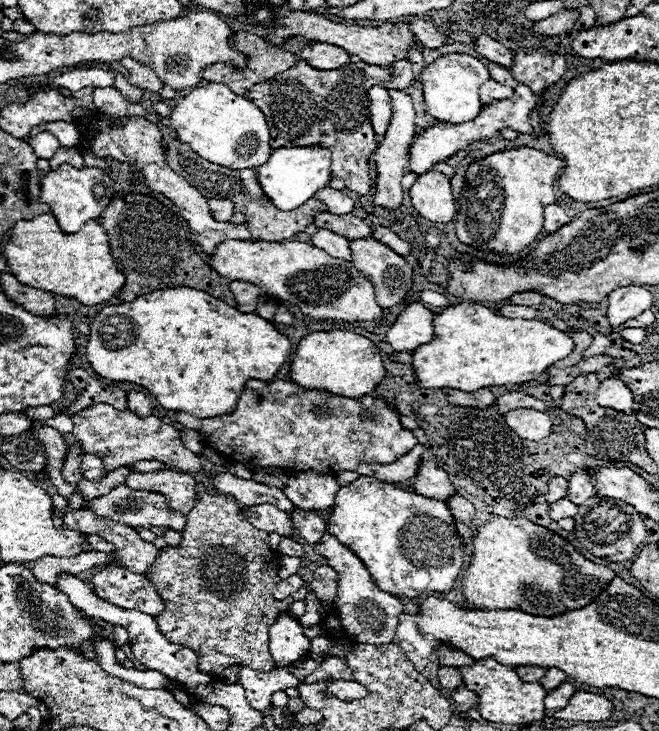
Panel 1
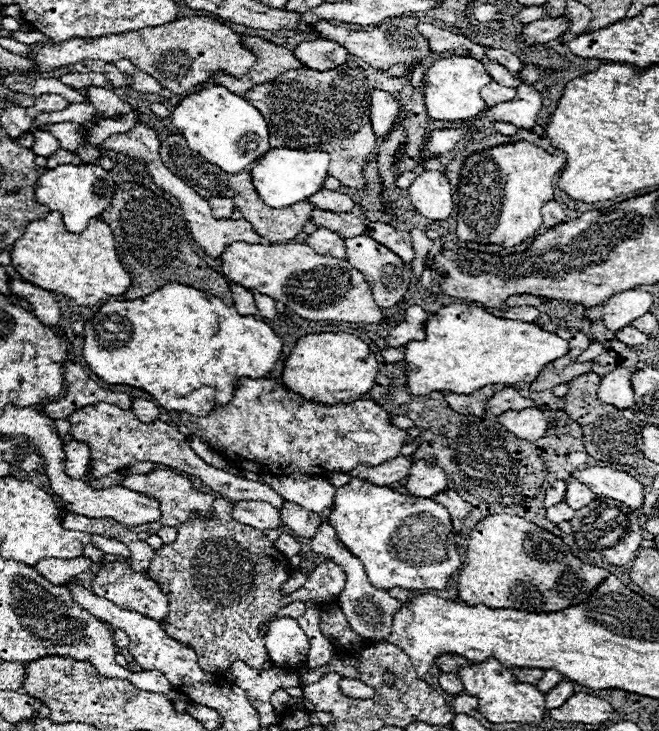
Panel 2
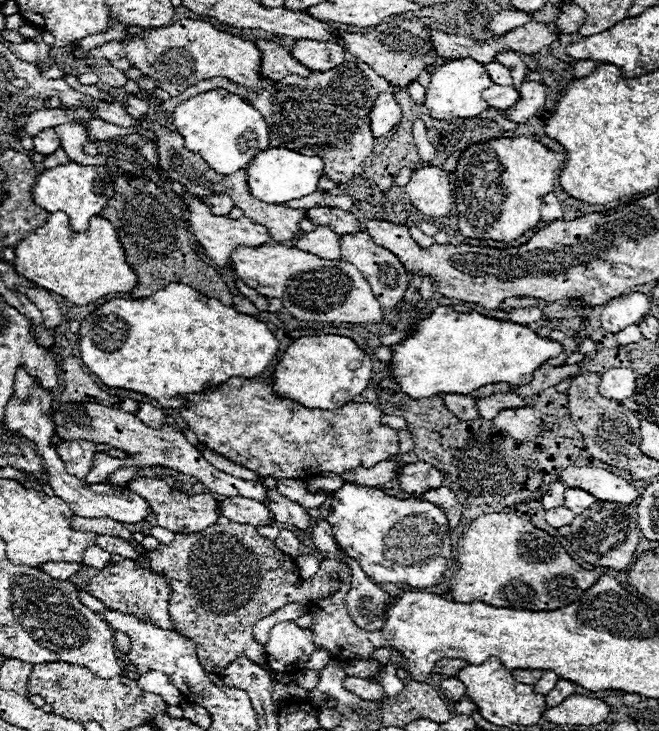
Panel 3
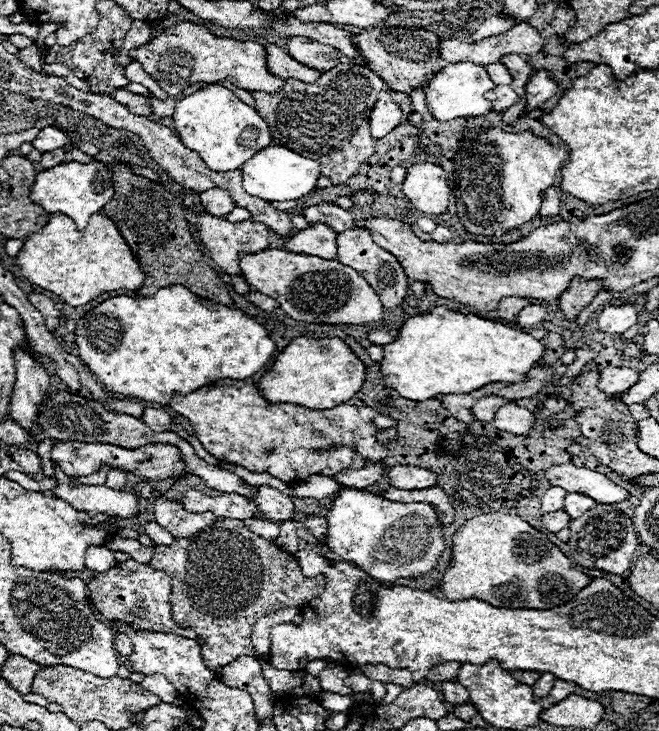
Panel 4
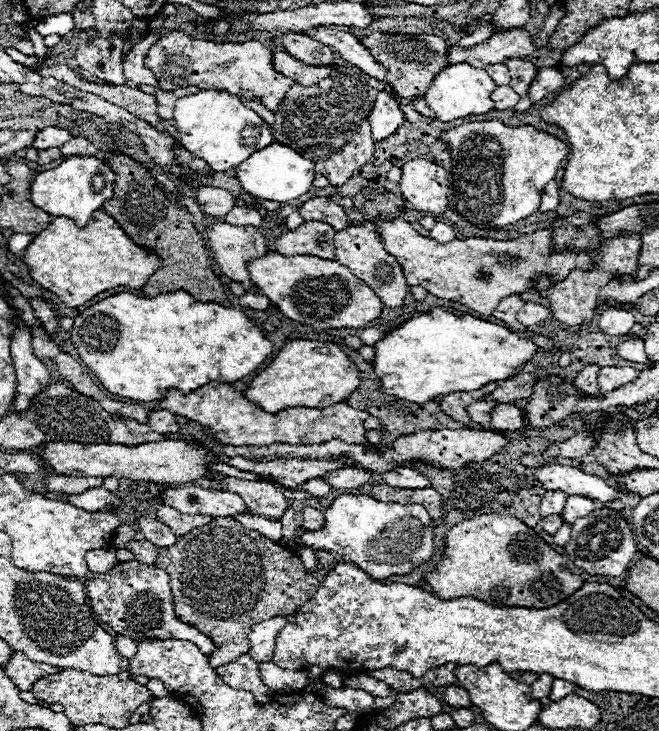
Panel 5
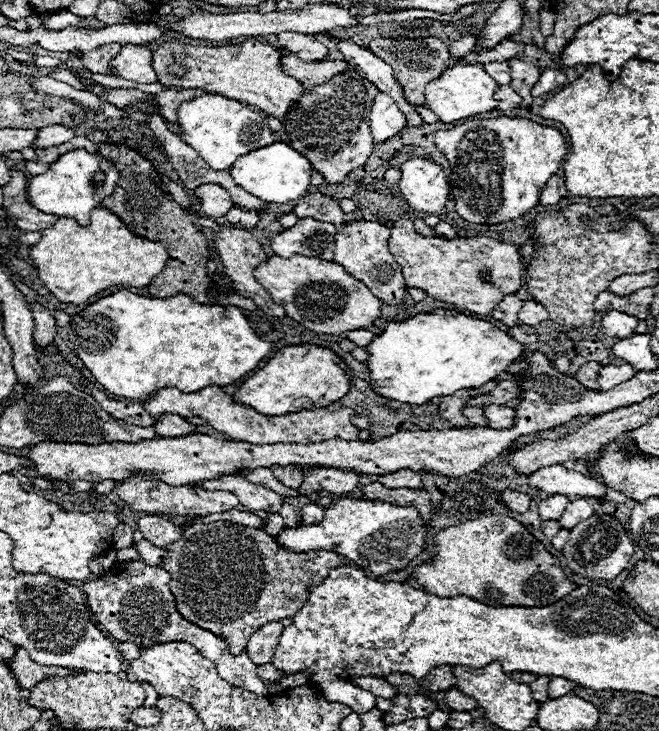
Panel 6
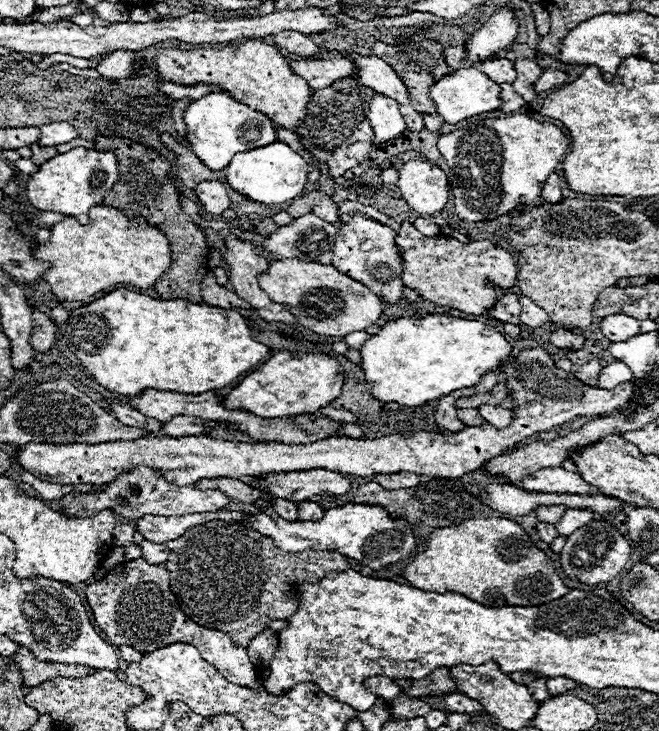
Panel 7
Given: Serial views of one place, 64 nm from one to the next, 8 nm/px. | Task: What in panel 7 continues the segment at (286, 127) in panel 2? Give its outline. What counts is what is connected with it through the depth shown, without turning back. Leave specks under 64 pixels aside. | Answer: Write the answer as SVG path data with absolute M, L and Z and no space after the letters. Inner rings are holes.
M342 78L324 90L314 90L308 102L310 114L304 118L296 136L300 144L316 158L328 164L330 176L344 176L346 170L358 166L370 152L372 144L372 128L368 124L370 100L374 98L374 90L364 86L358 78Z

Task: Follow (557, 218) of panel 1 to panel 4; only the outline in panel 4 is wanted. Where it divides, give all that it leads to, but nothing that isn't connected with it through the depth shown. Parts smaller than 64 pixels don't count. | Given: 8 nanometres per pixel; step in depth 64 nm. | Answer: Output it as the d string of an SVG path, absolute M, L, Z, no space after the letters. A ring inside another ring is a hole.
M552 188L546 190L546 194L542 196L542 208L540 208L540 216L542 218L548 218L548 216L558 216L560 214L560 200L558 200L558 194Z

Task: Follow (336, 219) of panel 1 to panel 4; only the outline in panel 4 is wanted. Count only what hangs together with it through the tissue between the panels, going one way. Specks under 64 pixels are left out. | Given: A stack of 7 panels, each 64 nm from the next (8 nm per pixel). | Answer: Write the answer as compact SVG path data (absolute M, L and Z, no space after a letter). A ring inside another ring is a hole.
M320 202L314 206L308 206L302 210L304 218L312 224L328 224L330 228L334 228L334 232L344 232L344 230L352 230L356 228L354 218L342 210L340 206L332 204L332 202Z

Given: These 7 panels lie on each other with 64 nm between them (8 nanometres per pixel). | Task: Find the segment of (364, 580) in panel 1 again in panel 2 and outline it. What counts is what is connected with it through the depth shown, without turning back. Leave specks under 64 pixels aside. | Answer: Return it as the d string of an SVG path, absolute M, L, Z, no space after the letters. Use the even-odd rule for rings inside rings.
M322 524L312 540L312 550L316 554L322 554L326 556L328 560L332 560L334 564L338 564L344 574L346 574L346 584L342 588L342 592L338 594L336 602L342 610L342 614L346 616L346 620L350 622L350 628L354 628L356 634L360 634L362 638L370 638L374 642L380 642L380 640L386 640L392 632L392 620L394 620L394 614L398 612L398 608L402 606L396 598L392 598L386 590L380 590L380 588L374 588L368 580L368 574L364 570L364 564L342 544L336 540L336 532L330 524Z

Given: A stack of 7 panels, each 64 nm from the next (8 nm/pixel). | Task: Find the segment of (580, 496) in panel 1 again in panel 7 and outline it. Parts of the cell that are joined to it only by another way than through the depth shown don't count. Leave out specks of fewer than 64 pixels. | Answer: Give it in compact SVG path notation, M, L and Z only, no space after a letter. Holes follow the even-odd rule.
M566 508L562 520L556 524L558 534L568 536L570 532L574 532L574 528L580 528L582 524L586 524L586 520L592 520L594 512L590 512L588 508Z

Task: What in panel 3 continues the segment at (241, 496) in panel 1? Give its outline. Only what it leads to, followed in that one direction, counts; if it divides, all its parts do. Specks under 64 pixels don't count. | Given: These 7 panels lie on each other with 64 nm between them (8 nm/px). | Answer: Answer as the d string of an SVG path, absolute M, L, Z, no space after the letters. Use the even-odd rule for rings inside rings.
M88 402L86 404L68 404L68 406L62 406L56 414L52 414L52 420L56 424L56 434L64 440L88 440L88 442L94 442L94 444L106 444L110 448L118 448L118 450L128 454L128 458L120 460L120 458L115 459L105 453L98 453L94 458L92 469L88 476L84 478L87 483L102 483L118 468L168 466L168 468L174 468L182 474L198 478L208 490L212 490L216 494L222 494L226 498L244 496L244 498L252 498L252 500L258 500L258 502L268 500L266 486L262 486L260 482L252 482L252 480L240 480L240 478L234 478L226 472L216 470L214 466L210 466L198 454L198 450L184 438L182 432L178 432L170 426L148 428L134 414L130 414L122 408L110 408L110 406L104 406L104 404L88 404Z

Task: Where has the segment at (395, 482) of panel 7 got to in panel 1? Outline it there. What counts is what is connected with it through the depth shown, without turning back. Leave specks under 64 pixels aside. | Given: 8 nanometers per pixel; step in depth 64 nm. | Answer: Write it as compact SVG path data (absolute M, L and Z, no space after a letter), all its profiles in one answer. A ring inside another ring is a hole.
M422 462L418 476L412 480L412 488L414 492L426 498L440 498L440 500L448 500L450 496L456 494L448 478L448 472L440 468L436 462Z

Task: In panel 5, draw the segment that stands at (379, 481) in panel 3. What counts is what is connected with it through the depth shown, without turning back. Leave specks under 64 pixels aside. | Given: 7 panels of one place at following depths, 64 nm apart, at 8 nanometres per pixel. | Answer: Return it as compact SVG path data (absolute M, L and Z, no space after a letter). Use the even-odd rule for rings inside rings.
M340 468L338 472L332 472L324 480L334 488L334 490L352 490L352 488L362 488L374 478L374 472L368 472L364 468Z

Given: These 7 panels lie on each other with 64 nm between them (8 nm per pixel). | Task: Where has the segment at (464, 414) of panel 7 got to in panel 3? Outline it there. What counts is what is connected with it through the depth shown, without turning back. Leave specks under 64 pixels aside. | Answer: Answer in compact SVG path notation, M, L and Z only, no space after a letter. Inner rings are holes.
M498 392L484 400L478 400L478 412L486 420L492 420L504 408L524 408L524 406L528 406L526 400L516 392Z

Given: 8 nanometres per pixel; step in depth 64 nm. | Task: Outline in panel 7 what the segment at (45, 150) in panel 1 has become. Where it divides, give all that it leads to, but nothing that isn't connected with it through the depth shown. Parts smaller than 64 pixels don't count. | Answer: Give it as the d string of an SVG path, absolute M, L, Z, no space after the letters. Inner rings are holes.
M52 122L52 124L46 124L46 126L40 128L38 144L42 144L42 146L58 146L58 144L74 140L76 136L78 134L76 134L76 130L70 124L66 124L66 122Z

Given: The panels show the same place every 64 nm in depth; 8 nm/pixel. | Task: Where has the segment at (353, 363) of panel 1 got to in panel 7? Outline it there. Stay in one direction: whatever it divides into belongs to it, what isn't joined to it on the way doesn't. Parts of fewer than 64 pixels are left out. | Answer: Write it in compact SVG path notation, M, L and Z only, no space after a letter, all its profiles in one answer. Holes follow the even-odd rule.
M280 350L276 352L262 368L246 376L226 398L226 408L242 408L254 412L262 418L280 418L280 416L294 416L302 412L316 412L318 408L328 406L334 398L342 394L344 386L344 372L338 360L330 358L328 354L316 352L290 352Z

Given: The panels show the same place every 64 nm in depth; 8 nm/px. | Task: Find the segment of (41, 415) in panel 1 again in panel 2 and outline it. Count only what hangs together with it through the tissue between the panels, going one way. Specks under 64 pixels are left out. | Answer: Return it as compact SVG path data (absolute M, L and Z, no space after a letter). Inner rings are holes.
M66 362L64 364L64 380L66 380L66 396L54 404L46 404L44 412L50 418L66 418L74 410L84 408L88 404L98 404L98 402L110 402L122 410L130 408L132 398L124 392L112 392L100 388L94 380L88 378L84 368L78 362Z

